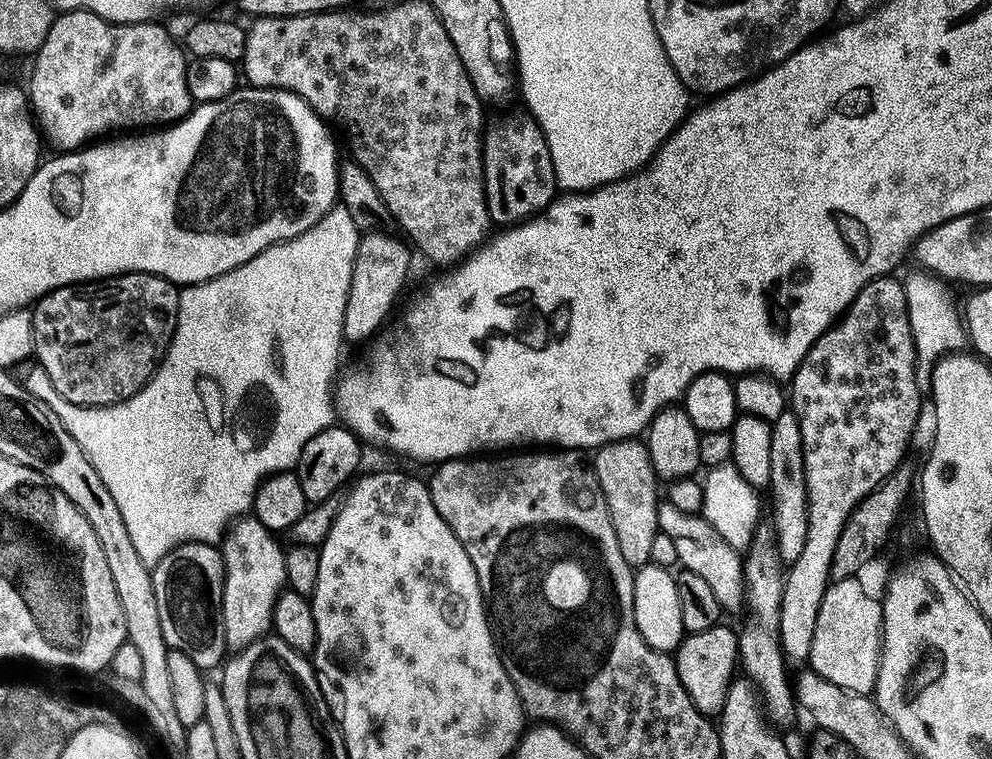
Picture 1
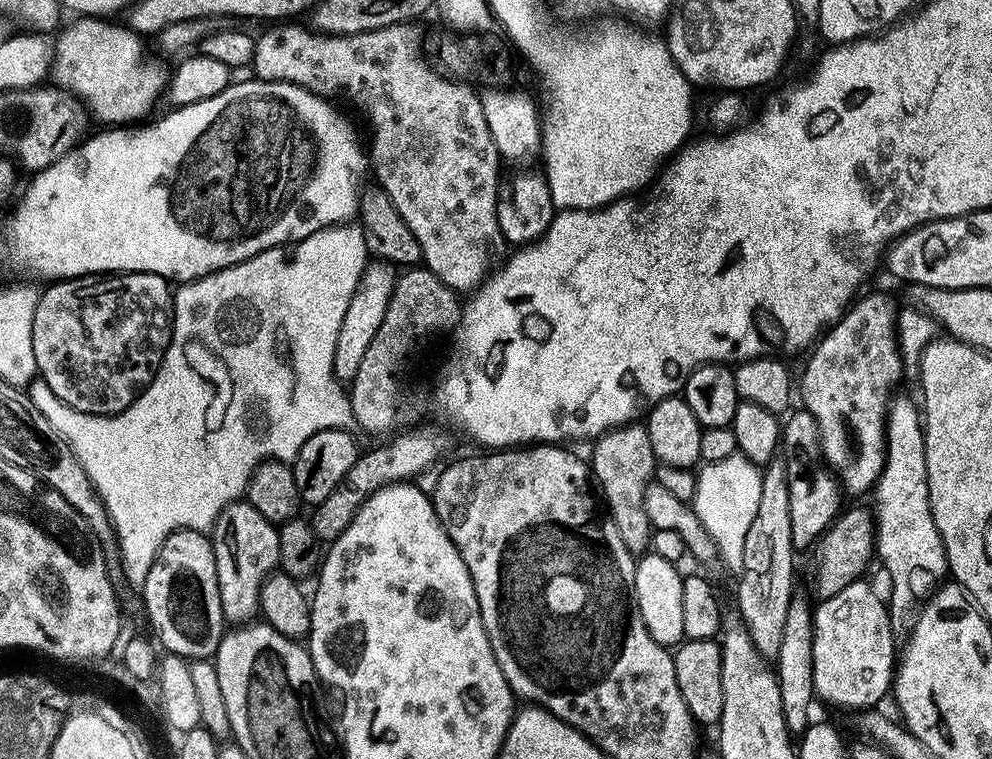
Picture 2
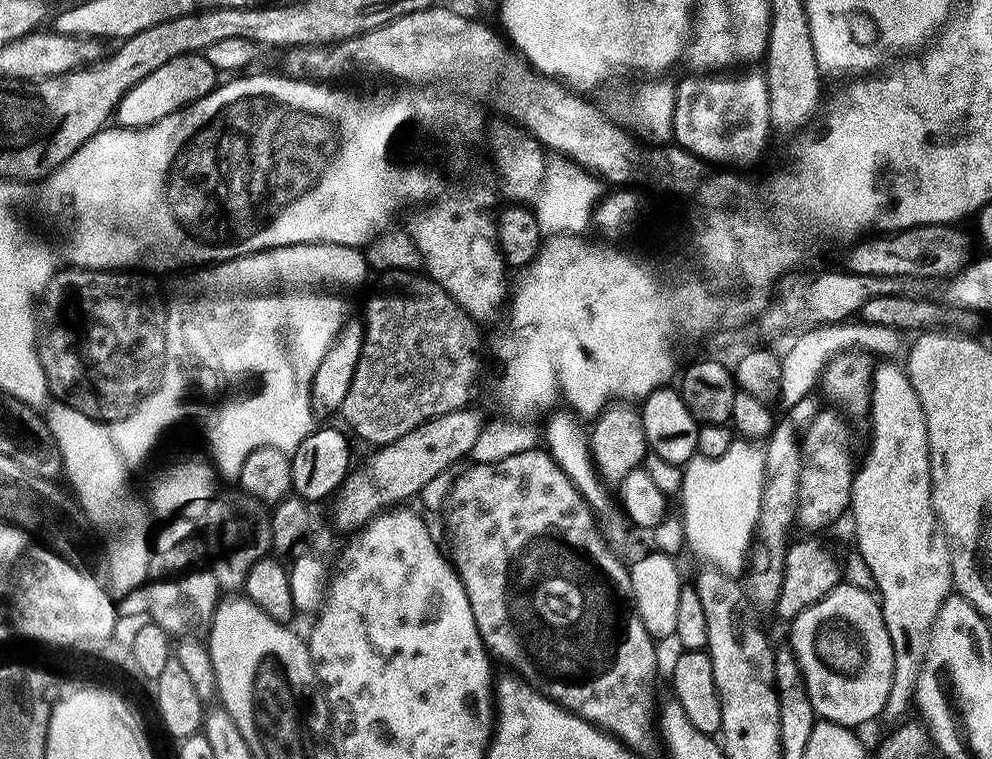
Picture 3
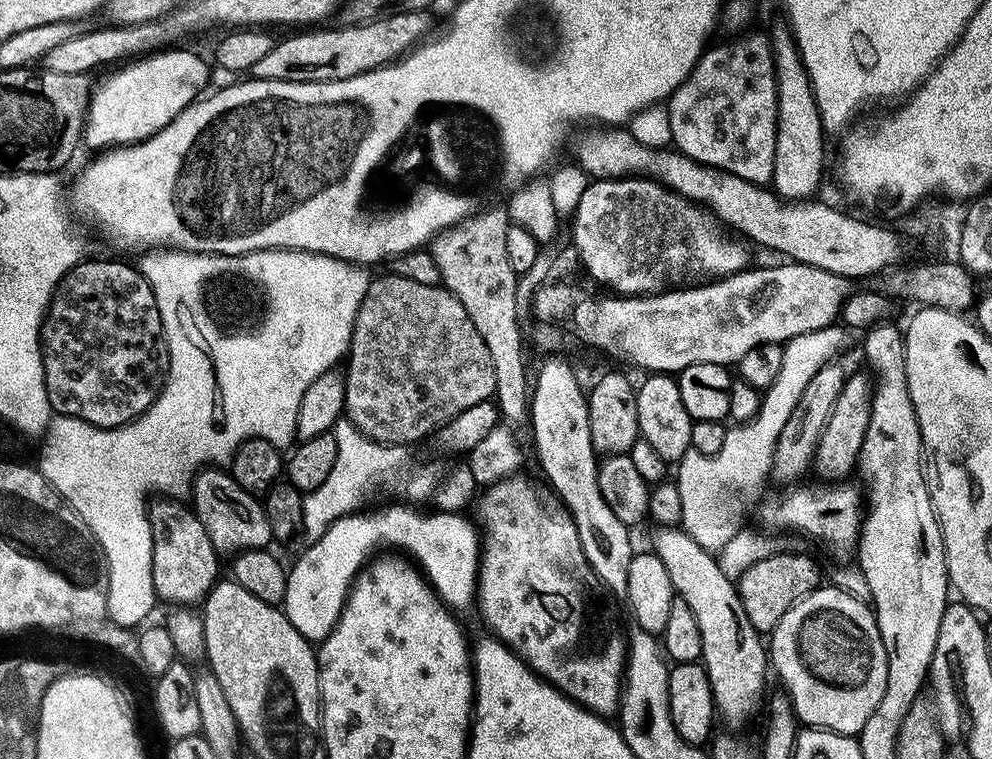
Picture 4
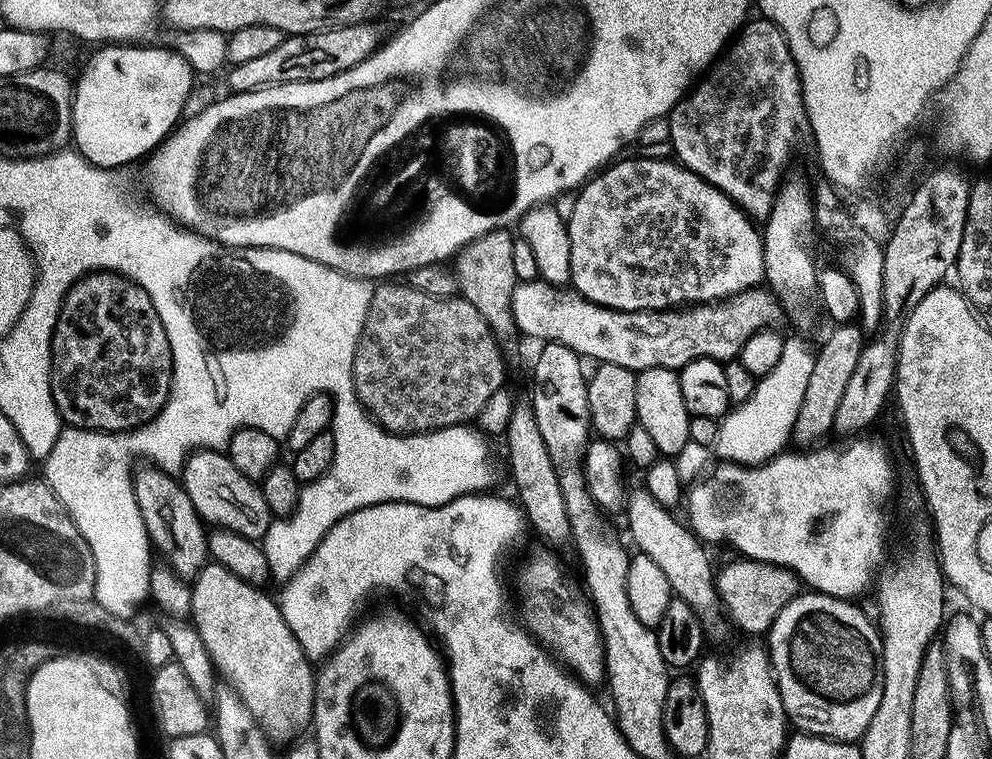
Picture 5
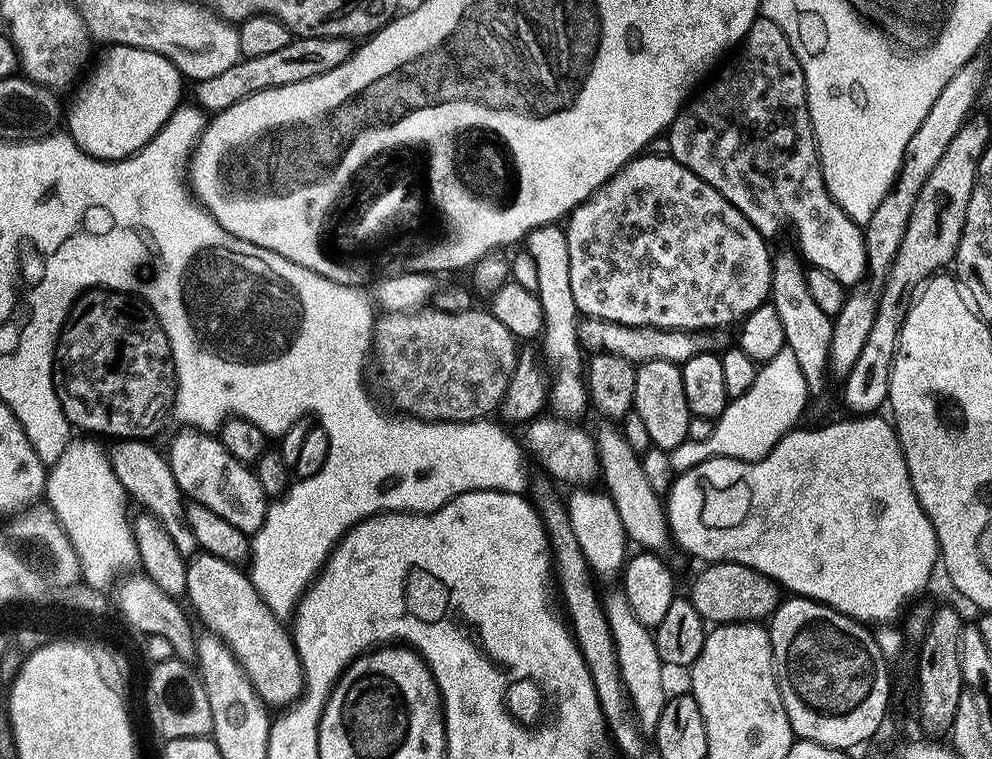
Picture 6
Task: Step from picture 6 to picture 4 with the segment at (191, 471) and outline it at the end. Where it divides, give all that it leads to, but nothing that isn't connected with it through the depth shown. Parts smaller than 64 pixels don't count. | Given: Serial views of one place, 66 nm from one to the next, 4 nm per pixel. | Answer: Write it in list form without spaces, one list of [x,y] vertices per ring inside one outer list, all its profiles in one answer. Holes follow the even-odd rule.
[[[209,466],[196,474],[192,481],[190,507],[197,518],[206,526],[206,534],[210,534],[210,542],[214,542],[217,553],[235,554],[268,548],[273,543],[270,522],[263,503],[251,496],[238,482],[234,482],[231,471],[220,466]]]

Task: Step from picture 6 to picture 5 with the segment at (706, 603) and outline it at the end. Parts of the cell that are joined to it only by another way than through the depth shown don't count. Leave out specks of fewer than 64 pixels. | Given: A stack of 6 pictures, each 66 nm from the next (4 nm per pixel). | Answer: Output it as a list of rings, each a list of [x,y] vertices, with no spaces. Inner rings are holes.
[[[735,558],[724,569],[715,573],[716,593],[720,607],[727,619],[732,620],[752,638],[763,637],[772,628],[774,618],[801,591],[802,581],[789,568],[777,564],[767,564],[761,560]],[[760,636],[760,637],[756,637]]]

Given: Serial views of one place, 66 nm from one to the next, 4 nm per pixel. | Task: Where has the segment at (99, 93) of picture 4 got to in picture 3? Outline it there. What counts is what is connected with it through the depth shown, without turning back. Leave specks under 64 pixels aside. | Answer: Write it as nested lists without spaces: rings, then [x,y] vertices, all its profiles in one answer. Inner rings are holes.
[[[202,54],[179,56],[166,66],[158,66],[152,74],[142,78],[125,96],[114,110],[114,120],[121,128],[147,128],[149,124],[157,124],[162,118],[179,112],[181,108],[201,100],[216,91],[218,73],[214,66]]]

